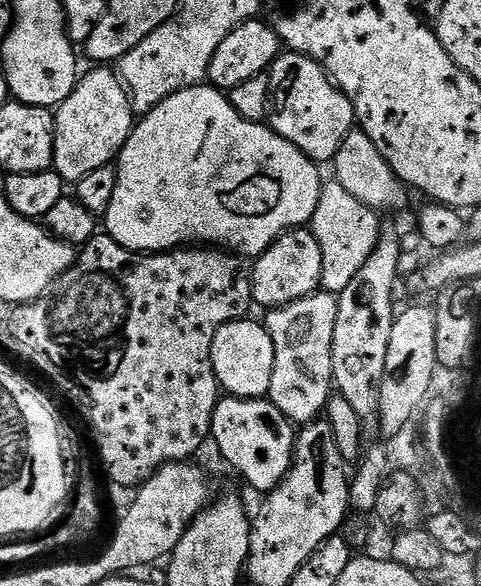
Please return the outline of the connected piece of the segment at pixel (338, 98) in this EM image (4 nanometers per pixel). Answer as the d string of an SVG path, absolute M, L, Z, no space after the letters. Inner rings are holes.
M288 51L280 55L279 59L269 69L271 77L271 111L269 113L269 127L281 138L293 142L297 150L304 152L311 160L316 162L334 161L341 142L356 127L355 105L342 90L335 87L334 80L328 76L327 71L316 60L302 56L299 52Z

